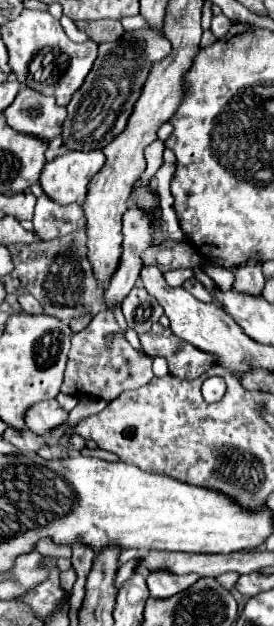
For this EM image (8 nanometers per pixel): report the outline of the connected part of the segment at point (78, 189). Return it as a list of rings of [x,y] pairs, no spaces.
[[[65,152],[63,156],[45,164],[41,174],[43,192],[57,204],[83,202],[91,178],[103,168],[105,154],[93,152]]]

